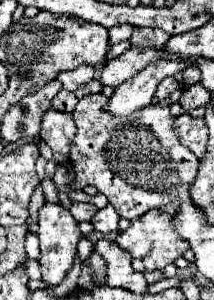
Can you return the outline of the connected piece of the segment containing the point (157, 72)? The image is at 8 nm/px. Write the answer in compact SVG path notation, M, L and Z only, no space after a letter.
M159 59L159 63L151 63L147 71L131 77L127 83L115 87L103 111L111 115L131 115L143 107L147 107L155 95L155 87L161 79L183 71L187 63L171 63L167 59Z

